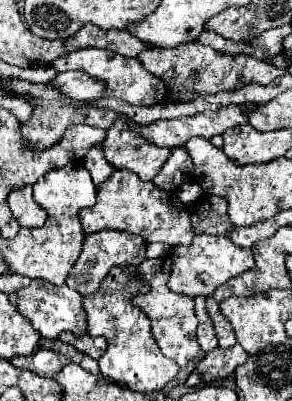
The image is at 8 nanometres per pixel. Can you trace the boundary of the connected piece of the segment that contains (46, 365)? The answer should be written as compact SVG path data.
M41 339L35 347L35 351L29 355L31 357L31 367L21 367L21 369L31 369L33 373L37 373L39 377L49 377L55 379L55 375L67 365L67 363L77 363L83 369L89 369L95 377L105 379L103 373L99 373L99 365L93 357L79 353L77 349L73 349L71 345L63 343L63 341L47 341Z

